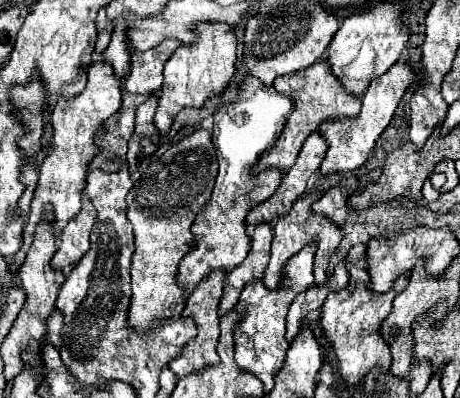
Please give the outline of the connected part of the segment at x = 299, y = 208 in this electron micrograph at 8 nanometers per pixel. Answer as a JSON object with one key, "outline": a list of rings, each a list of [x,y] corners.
{"outline":[[[314,188],[314,192],[306,192],[300,196],[298,202],[292,204],[292,210],[286,214],[286,216],[280,216],[276,218],[276,224],[274,224],[274,240],[272,240],[272,258],[270,258],[270,264],[264,272],[264,284],[274,290],[280,280],[282,280],[282,270],[286,266],[286,262],[290,260],[290,256],[294,256],[298,250],[302,250],[306,244],[316,244],[318,246],[318,252],[316,252],[316,258],[314,258],[314,276],[316,276],[316,284],[322,284],[326,280],[326,268],[328,268],[328,260],[332,256],[332,252],[338,248],[340,240],[342,240],[342,228],[338,224],[334,224],[330,218],[322,216],[322,214],[314,214],[312,212],[312,202],[316,198],[320,198],[320,190]]]}

